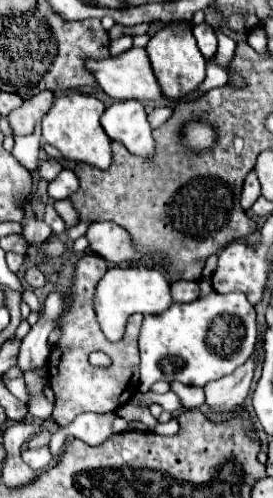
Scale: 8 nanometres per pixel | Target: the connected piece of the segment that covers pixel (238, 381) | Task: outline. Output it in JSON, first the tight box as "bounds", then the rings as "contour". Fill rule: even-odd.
{"bounds":[204,361,254,415],"contour":[[[246,361],[244,365],[240,365],[240,369],[236,369],[236,373],[208,383],[204,391],[206,391],[206,405],[210,407],[210,411],[222,415],[242,405],[244,399],[248,397],[252,375],[254,375],[254,361]]]}

